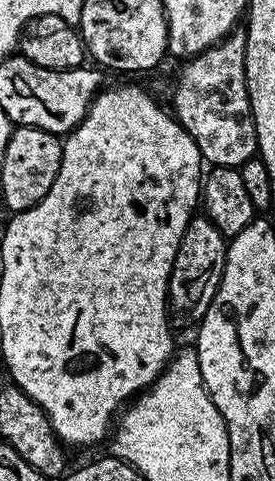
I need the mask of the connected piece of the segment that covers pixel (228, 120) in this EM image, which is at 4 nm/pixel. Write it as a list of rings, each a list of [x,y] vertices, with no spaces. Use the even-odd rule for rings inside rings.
[[[232,30],[220,43],[185,58],[176,75],[176,92],[172,95],[176,106],[174,118],[184,126],[194,145],[198,145],[201,160],[212,167],[239,169],[258,151],[244,68],[247,40],[247,30]]]

